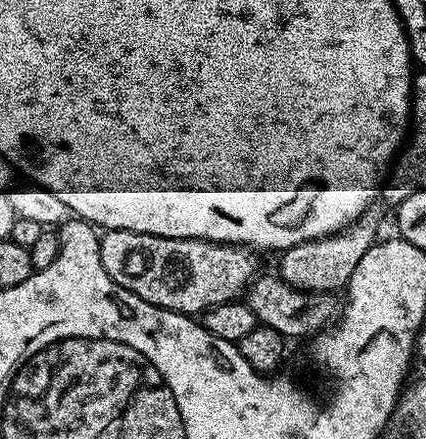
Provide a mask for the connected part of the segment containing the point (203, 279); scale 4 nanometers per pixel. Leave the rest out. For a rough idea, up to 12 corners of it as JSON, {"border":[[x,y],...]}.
{"border":[[112,228],[113,282],[189,317],[239,300],[257,275],[242,244]]}

